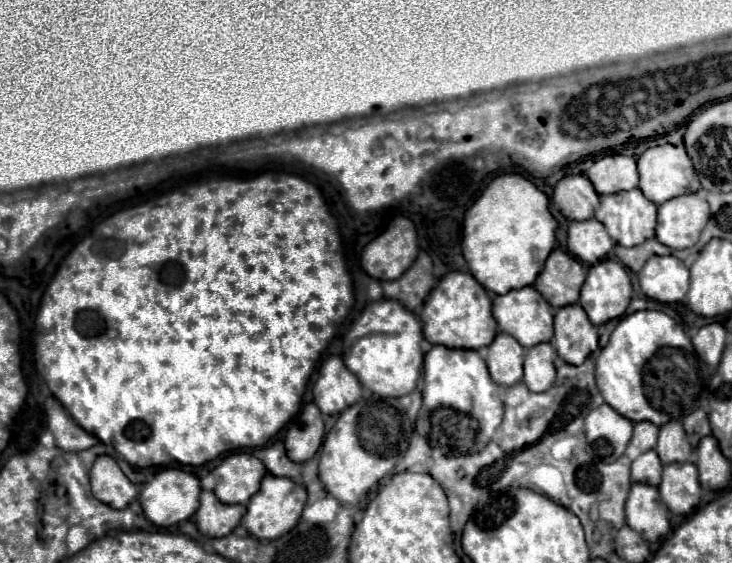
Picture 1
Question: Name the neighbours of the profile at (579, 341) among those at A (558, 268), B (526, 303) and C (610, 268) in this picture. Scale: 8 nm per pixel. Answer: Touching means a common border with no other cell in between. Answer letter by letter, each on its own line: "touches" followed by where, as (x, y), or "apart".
A: touches (565, 305)
B: touches (553, 325)
C: touches (586, 314)

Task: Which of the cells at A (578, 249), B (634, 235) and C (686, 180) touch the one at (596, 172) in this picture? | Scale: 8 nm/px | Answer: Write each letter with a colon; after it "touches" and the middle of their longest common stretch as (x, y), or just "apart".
A: apart
B: touches (619, 191)
C: touches (638, 178)

